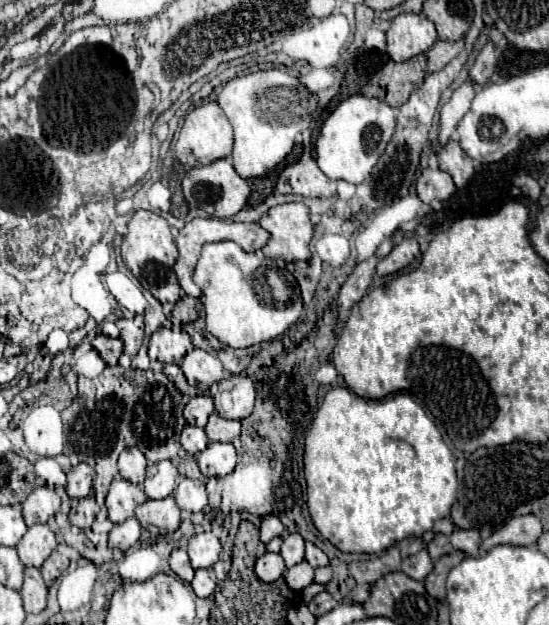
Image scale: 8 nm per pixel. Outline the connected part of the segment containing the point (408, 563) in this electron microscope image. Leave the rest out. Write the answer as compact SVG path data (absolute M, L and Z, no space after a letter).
M421 550L421 552L413 554L413 556L403 558L401 570L403 570L407 576L411 576L413 580L419 580L419 582L421 582L421 580L425 580L425 576L433 570L433 562L429 560L427 550Z

